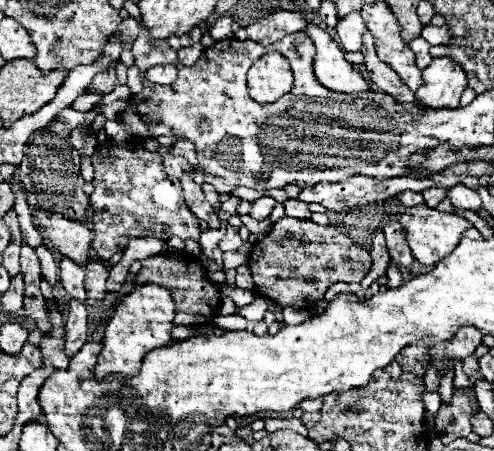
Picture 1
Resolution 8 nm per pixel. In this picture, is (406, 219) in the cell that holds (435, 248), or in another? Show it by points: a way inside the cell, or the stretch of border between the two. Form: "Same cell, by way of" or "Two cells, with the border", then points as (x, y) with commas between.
Same cell, by way of (424, 228)

